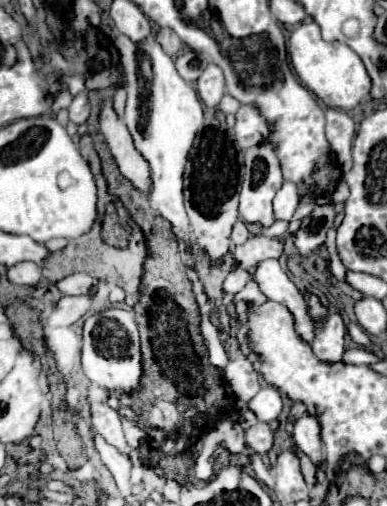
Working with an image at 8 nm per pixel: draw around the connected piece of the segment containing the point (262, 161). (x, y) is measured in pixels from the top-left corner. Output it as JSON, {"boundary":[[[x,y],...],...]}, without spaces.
{"boundary":[[[268,141],[250,147],[246,151],[246,175],[244,175],[244,185],[240,191],[240,217],[246,223],[256,223],[262,225],[264,229],[270,227],[276,219],[274,219],[274,211],[272,211],[272,199],[278,191],[278,187],[282,185],[282,171],[280,171],[280,161],[272,149],[272,145]]]}

